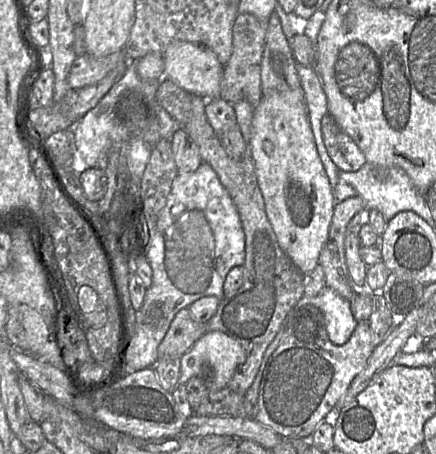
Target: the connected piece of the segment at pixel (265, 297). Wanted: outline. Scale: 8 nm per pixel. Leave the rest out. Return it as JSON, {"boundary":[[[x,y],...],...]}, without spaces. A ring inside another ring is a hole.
{"boundary":[[[170,79],[160,80],[155,99],[196,143],[202,162],[208,163],[217,173],[237,208],[245,234],[244,279],[241,287],[233,296],[221,300],[216,313],[206,323],[193,320],[188,308],[181,309],[158,346],[158,359],[180,359],[205,333],[223,332],[236,340],[246,354],[244,362],[238,367],[227,387],[245,394],[258,374],[267,347],[275,339],[289,311],[304,296],[303,274],[278,244],[266,215],[251,157],[234,159],[229,156],[209,123],[205,108],[211,100],[187,92]]]}

